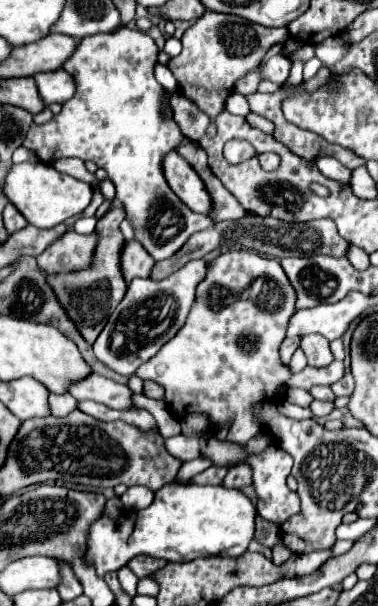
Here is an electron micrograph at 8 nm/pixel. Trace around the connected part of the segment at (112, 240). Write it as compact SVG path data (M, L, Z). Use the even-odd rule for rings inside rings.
M110 209L96 225L96 231L100 235L100 243L96 247L96 259L92 263L92 269L80 271L80 273L70 273L70 275L48 275L48 283L52 283L52 289L56 295L60 295L60 303L68 307L68 315L72 315L72 321L76 327L80 327L80 333L84 339L90 343L96 341L100 331L104 329L108 315L118 307L118 303L124 297L126 283L120 275L120 247L124 245L124 237L120 235L120 223L124 221L126 213L124 209Z

